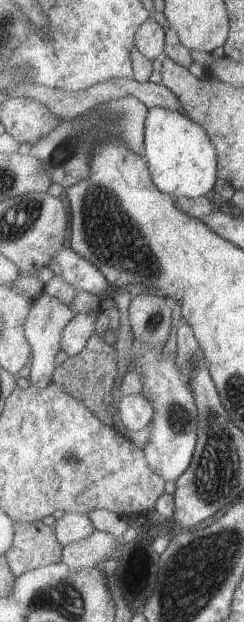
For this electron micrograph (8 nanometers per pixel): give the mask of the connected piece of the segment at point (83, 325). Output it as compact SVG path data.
M99 311L89 314L78 313L76 317L66 325L62 333L62 351L68 357L78 355L88 345L88 341L94 337L96 317Z

